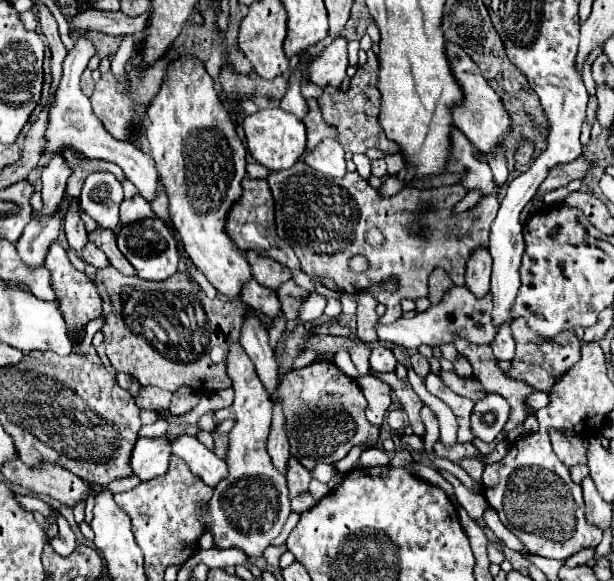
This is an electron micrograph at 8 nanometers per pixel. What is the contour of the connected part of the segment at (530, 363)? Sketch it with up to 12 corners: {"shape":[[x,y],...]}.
{"shape":[[522,320],[510,328],[516,356],[508,378],[550,392],[580,358],[568,346],[538,338]]}

